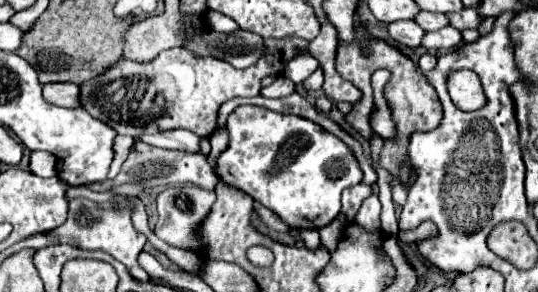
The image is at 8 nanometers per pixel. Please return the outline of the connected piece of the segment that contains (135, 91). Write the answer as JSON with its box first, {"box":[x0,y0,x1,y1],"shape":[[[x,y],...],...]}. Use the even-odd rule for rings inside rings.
{"box":[82,44,278,136],"shape":[[[268,44],[268,54],[264,60],[258,60],[258,64],[248,66],[244,70],[236,70],[224,60],[204,56],[198,58],[194,52],[188,48],[172,48],[166,52],[160,52],[154,62],[130,62],[122,60],[110,72],[104,72],[102,76],[96,76],[94,80],[82,84],[82,108],[90,112],[94,118],[110,124],[118,134],[128,134],[128,136],[140,136],[140,134],[156,134],[156,132],[168,132],[174,128],[186,128],[192,130],[198,136],[210,136],[216,128],[218,120],[218,110],[224,102],[232,98],[250,98],[260,94],[260,80],[268,74],[278,74],[278,70],[272,64],[270,58],[270,44]]]}

